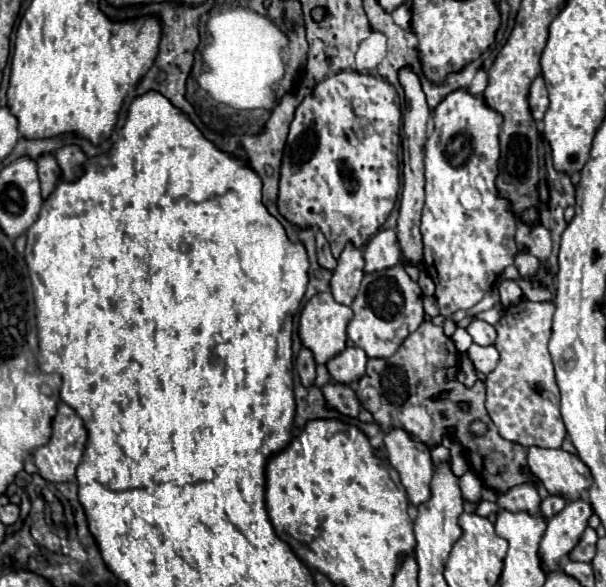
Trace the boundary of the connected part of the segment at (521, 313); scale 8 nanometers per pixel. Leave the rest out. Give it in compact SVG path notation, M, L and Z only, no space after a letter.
M524 298L520 304L506 308L504 316L496 322L496 350L500 352L500 362L486 378L486 410L500 436L524 448L560 448L566 438L566 428L560 418L560 392L548 354L552 316L552 302L530 302Z

